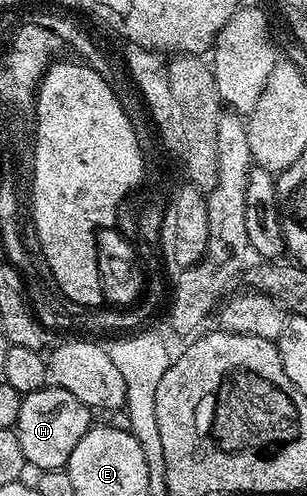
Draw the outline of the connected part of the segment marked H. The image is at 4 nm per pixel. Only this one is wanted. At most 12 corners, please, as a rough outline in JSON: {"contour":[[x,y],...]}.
{"contour":[[25,393],[16,431],[27,465],[65,469],[92,426],[76,394]]}

